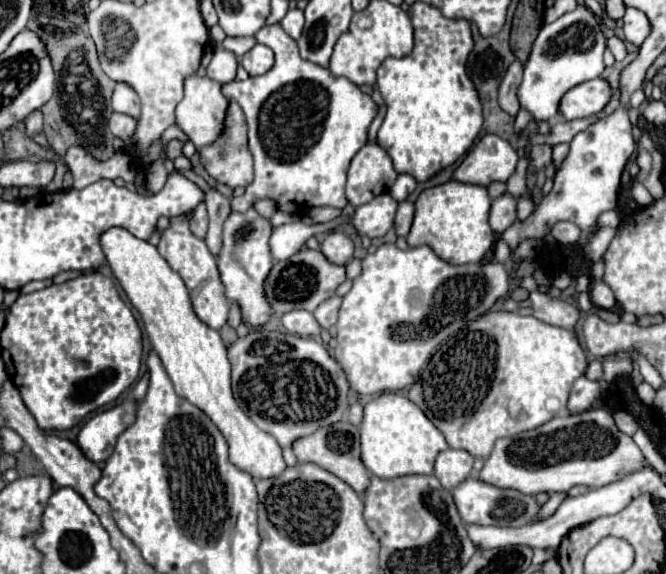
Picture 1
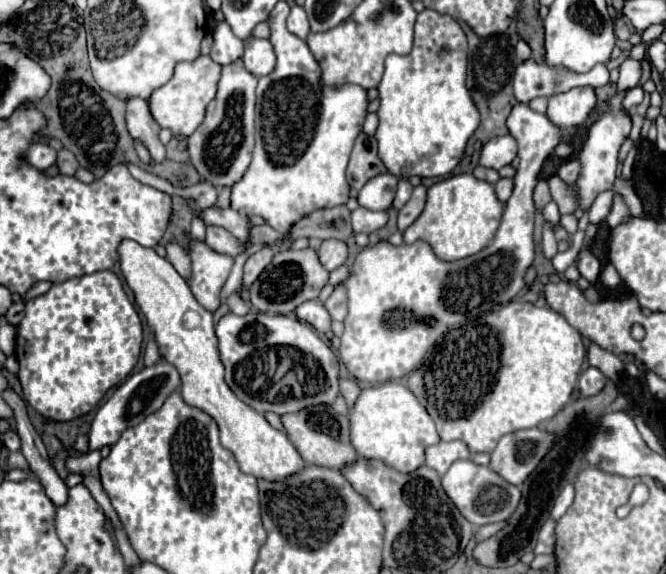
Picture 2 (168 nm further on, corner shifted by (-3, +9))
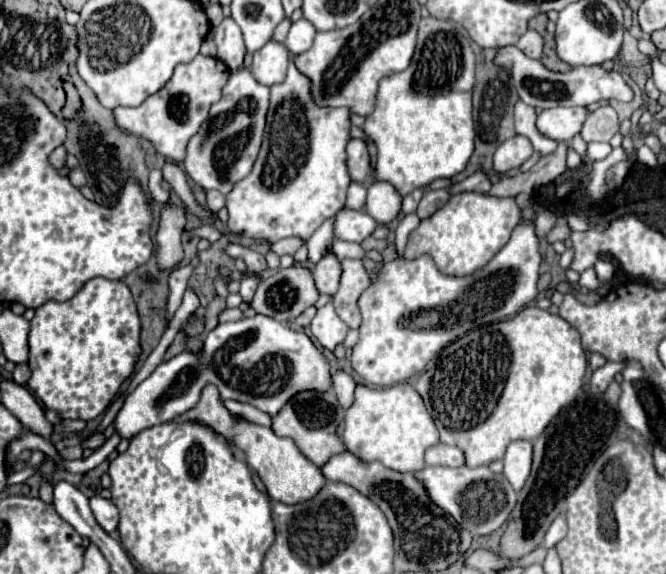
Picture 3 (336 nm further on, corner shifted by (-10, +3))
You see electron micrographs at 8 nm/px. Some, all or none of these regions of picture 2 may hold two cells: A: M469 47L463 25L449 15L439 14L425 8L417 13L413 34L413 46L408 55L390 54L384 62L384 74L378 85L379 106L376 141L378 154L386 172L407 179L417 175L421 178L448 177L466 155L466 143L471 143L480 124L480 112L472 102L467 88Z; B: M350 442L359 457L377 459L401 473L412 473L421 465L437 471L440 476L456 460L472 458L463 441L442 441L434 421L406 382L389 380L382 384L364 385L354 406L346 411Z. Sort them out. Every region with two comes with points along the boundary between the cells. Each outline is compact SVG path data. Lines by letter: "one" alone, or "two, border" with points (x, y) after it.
A: one
B: two, border (440, 440), (430, 444), (424, 450), (424, 464)

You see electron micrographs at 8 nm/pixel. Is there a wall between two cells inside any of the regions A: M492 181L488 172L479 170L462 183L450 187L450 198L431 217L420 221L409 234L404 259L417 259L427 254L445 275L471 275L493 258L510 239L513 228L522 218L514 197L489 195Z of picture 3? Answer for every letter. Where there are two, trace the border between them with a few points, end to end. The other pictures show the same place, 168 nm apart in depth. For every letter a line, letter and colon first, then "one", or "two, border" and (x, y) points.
A: two, border (487, 192), (462, 190), (450, 194)

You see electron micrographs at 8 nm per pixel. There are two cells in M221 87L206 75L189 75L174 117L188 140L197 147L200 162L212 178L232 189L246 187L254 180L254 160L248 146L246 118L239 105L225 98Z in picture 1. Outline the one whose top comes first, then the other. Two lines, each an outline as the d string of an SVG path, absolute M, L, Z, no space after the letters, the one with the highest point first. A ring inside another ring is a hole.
M195 73L185 79L184 95L181 102L177 103L174 117L176 117L176 124L197 149L215 143L218 135L225 131L226 110L229 108L230 101L222 94L221 87L222 85L206 75L202 77Z
M234 102L229 103L226 110L225 131L218 135L215 143L198 149L200 162L207 173L215 178L220 184L230 186L230 188L246 187L254 180L254 160L248 146L248 130L246 118L241 107Z

